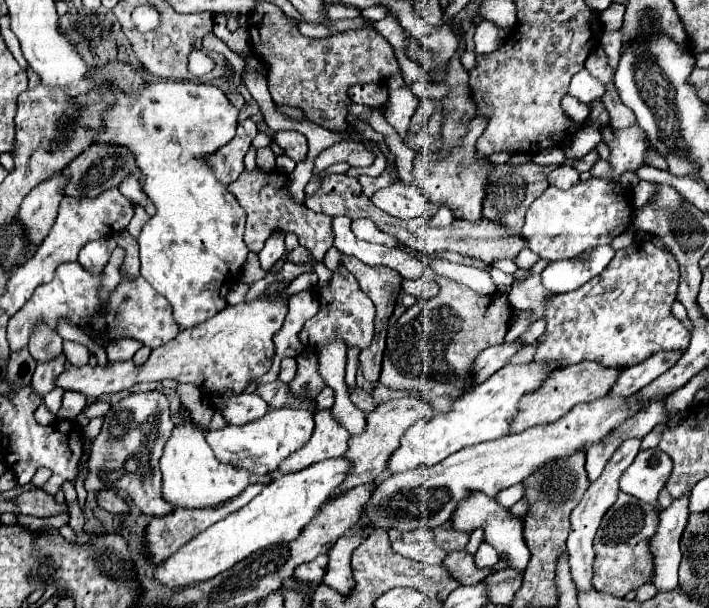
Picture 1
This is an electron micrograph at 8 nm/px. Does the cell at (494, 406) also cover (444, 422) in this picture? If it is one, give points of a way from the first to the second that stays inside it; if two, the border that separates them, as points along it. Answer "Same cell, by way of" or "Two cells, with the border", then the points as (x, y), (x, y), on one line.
Same cell, by way of (469, 420)

